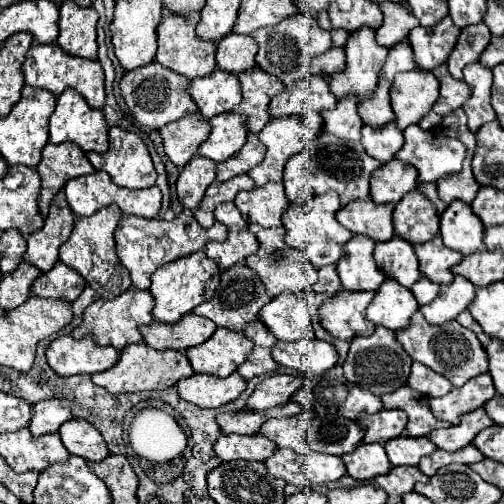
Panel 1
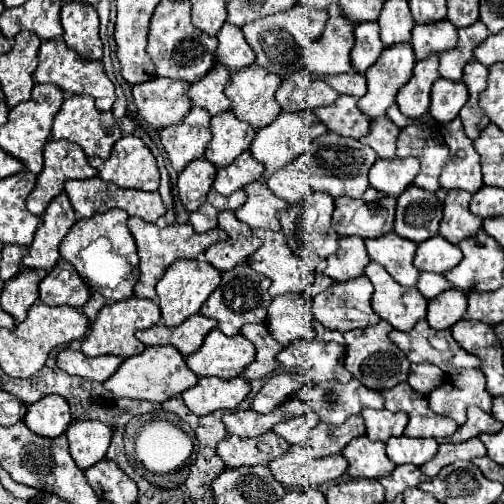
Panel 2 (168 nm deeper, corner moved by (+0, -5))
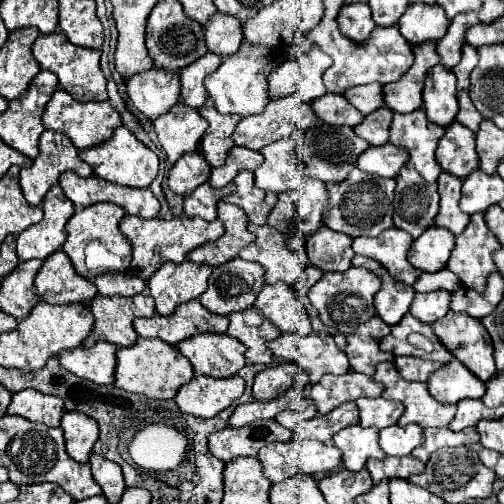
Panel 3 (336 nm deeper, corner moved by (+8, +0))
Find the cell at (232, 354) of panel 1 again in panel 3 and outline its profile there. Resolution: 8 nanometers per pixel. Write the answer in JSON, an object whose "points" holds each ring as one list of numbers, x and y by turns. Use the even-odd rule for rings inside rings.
{"points":[[202,333,180,341,176,347,184,357,188,357,194,371,200,375,226,379,246,365,246,347,228,335]]}

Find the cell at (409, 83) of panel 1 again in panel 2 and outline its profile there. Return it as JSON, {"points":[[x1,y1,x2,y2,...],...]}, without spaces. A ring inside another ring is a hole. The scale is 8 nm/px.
{"points":[[424,58,424,62,416,62,412,78,398,90,398,96,396,96,396,104,398,104,400,112,404,116,410,116,410,118,424,116,428,112,428,108,430,108,430,88,438,78,440,78,440,74,438,74,438,58]]}

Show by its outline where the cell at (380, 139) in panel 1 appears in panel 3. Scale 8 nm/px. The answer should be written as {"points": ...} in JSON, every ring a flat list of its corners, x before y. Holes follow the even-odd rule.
{"points":[[380,107,364,117,360,125,354,127,354,133,362,139,366,139,370,145,384,145,388,143,388,129,392,123,392,111,388,107]]}

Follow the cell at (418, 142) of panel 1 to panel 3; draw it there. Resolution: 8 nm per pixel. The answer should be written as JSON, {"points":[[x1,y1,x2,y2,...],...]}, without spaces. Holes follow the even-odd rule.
{"points":[[420,107,414,113,394,113,394,121,390,125,390,143,404,147,410,153,406,163,408,167,416,169,426,181,436,183,442,169,436,163,434,151,444,133,446,129,430,123]]}

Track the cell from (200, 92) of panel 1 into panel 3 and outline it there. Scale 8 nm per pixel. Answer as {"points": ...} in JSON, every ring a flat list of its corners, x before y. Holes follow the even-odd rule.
{"points":[[206,53,204,57,200,57,198,61,194,61,192,65,184,67,180,71,180,83,182,83,182,101,188,107,198,109,200,105,204,105,208,91,204,87,204,77,208,73,212,73,218,65,222,63,220,55,214,53]]}

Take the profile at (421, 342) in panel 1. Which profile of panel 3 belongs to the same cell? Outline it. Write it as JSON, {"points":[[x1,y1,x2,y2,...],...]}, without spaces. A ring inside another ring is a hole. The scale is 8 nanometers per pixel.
{"points":[[410,313,400,323,392,325,390,335,380,341,380,349,390,351,396,357,408,355,440,363,448,363,452,359,452,355,444,351,444,345,440,345,438,337,432,333,432,327,418,321]]}

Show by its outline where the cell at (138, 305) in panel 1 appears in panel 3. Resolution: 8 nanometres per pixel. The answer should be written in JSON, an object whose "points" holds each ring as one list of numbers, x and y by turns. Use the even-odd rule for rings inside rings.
{"points":[[96,295,92,301,92,315,96,319,94,329,84,341,84,347,94,347,98,341,108,341,116,347,130,347,138,339,132,321,136,317,152,317,154,301,150,295]]}

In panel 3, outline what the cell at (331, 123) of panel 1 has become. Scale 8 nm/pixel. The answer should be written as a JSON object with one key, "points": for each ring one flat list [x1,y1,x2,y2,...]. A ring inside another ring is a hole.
{"points":[[328,93,326,97,318,97,316,101,312,101,312,109,328,125,354,127,364,119,364,115,356,107,352,107,344,95,336,95,336,93]]}

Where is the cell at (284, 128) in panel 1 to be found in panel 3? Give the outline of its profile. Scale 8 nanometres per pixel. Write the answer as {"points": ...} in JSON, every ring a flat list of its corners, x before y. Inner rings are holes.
{"points":[[294,97,270,99,262,113,244,117,234,129,234,143,244,145,268,145,286,137,292,129,316,127,320,119,312,111,310,103,294,101]]}

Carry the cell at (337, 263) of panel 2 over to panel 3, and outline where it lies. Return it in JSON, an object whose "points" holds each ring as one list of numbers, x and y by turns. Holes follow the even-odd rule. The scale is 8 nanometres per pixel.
{"points":[[326,225,308,235,306,249,310,263,322,271,346,271,350,267,350,259,354,257,352,237,336,233]]}

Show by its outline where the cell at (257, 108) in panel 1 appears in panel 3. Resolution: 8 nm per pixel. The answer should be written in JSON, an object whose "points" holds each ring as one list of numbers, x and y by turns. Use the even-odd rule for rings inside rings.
{"points":[[246,39,242,41,240,49,236,51,236,55,230,55,222,61,222,65,210,73,204,81,210,97,216,103,216,109,220,113,232,113,232,115,252,115,252,113,260,113,264,109,264,105,270,101,268,97,268,75,284,61,284,55,276,49,270,47,260,47,260,45,252,45]]}

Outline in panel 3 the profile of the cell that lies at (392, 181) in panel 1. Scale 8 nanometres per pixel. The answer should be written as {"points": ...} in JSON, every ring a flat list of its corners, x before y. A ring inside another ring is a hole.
{"points":[[386,143,382,147,368,147,358,157,358,167,368,173,376,173,382,177,396,177,396,173,404,167,408,161,408,151,400,149,392,143]]}

